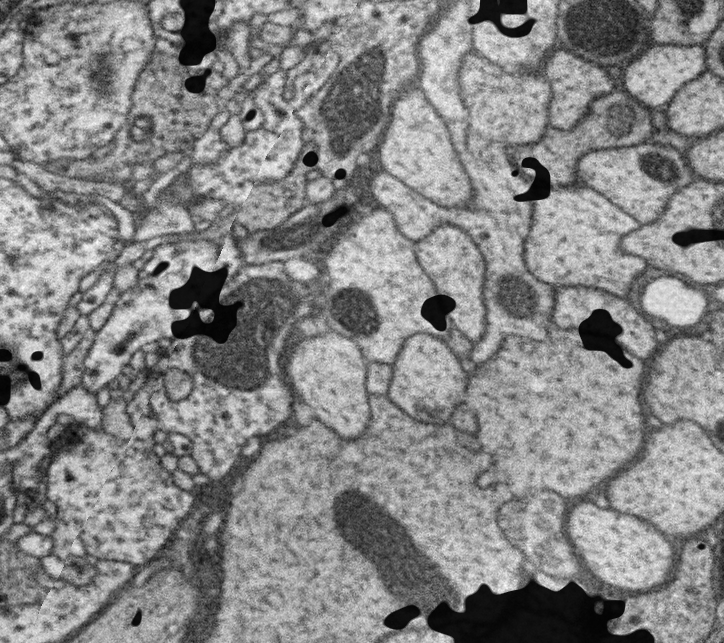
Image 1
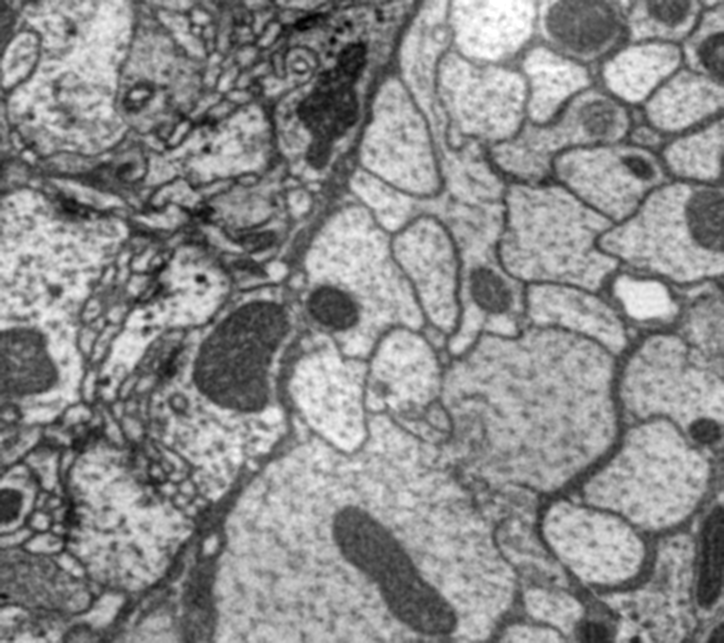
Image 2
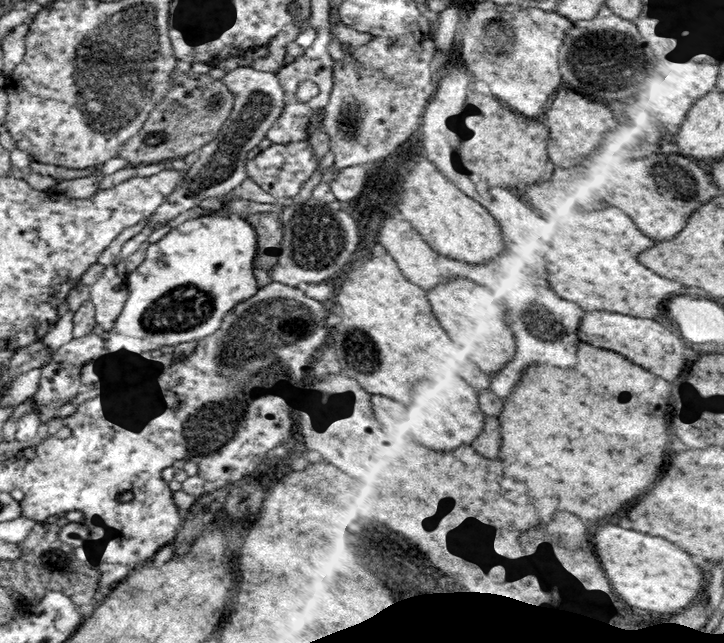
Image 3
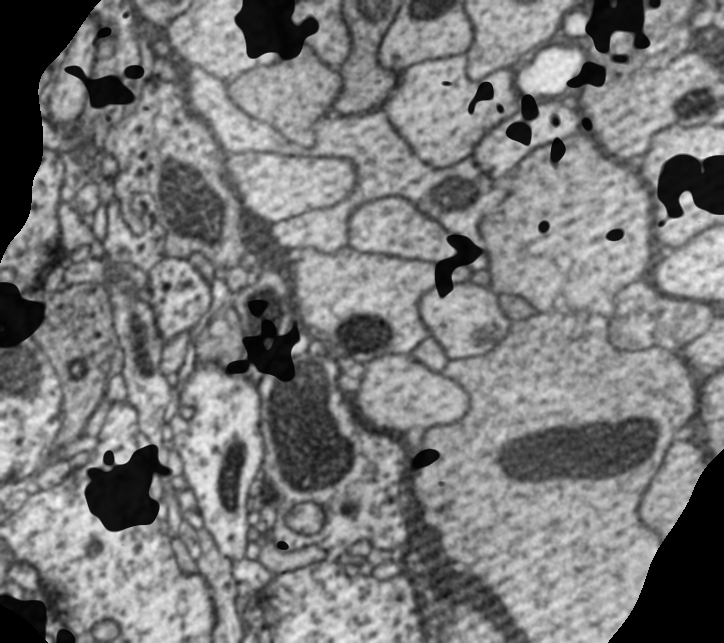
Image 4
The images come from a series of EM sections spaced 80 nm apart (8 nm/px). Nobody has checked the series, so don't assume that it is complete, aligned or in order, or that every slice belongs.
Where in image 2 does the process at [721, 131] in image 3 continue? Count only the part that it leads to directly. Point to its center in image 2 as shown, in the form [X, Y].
[682, 102]

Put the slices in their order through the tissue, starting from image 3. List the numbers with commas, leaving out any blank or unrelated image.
3, 4, 1, 2

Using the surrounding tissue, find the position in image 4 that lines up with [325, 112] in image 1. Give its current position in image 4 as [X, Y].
[179, 236]

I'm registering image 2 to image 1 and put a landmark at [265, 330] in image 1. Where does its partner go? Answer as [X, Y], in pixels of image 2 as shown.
[269, 352]

